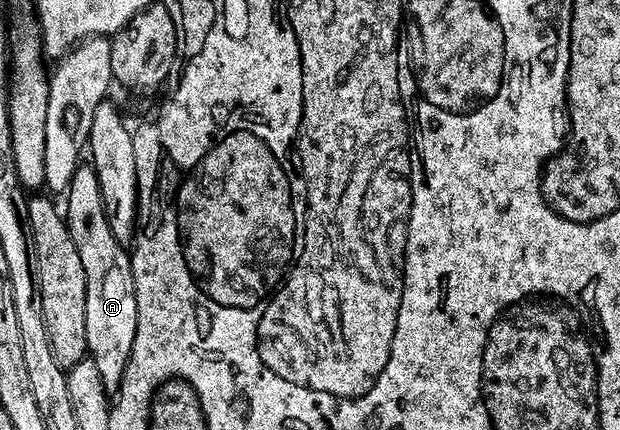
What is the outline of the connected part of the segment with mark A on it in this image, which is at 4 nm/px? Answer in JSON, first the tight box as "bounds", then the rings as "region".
{"bounds":[63,162,135,394],"region":[[[82,162],[78,168],[81,172],[75,170],[64,197],[63,215],[66,226],[71,230],[71,239],[75,241],[75,250],[79,250],[83,278],[87,280],[87,356],[95,362],[106,391],[113,394],[121,385],[125,364],[135,342],[135,278],[126,245],[111,234],[111,226],[103,210],[103,194],[99,194],[99,178],[92,163]]]}

